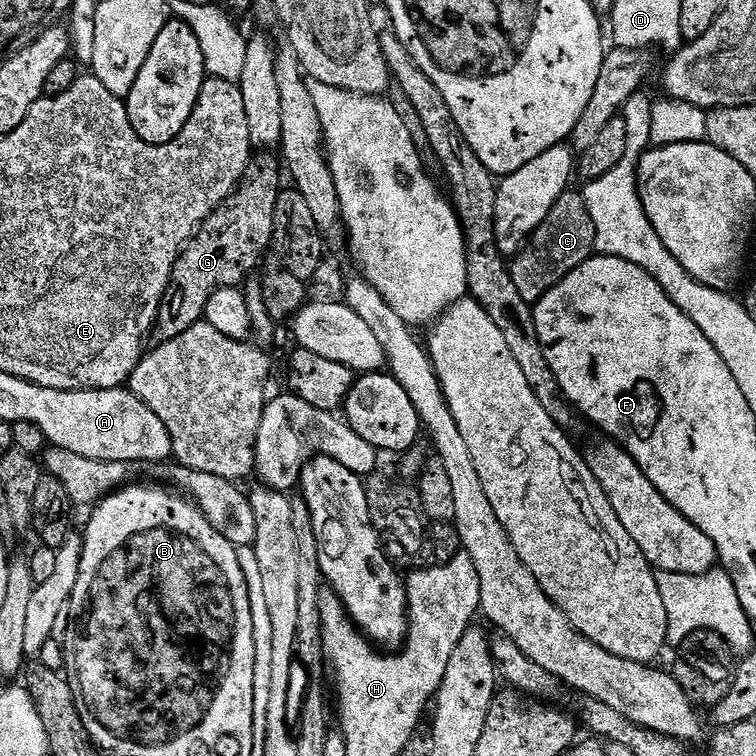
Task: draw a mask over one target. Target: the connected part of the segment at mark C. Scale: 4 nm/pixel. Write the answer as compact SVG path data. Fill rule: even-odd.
M575 190L563 192L558 202L550 206L550 214L542 218L542 226L538 226L528 243L511 257L514 287L528 304L535 306L544 295L554 290L554 286L558 286L558 282L562 282L562 278L566 278L566 274L578 270L578 266L582 266L582 262L589 260L596 251L594 218L590 218L587 199Z

